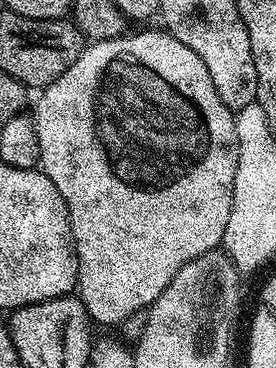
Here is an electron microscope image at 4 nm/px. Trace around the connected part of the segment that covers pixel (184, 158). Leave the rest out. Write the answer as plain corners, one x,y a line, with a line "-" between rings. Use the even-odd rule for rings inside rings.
166,30
160,32
136,32
133,36
122,34
113,40
97,40
89,43
83,52
78,54
74,66
66,70
54,82
39,93
36,100
36,133
38,134
38,150
40,151
39,169
47,174
50,182
58,186
58,194
62,194
62,202
66,202
66,210
70,218
72,244
76,248
76,288
78,299
84,303
88,311
89,321
93,325
113,324
119,326
135,312
142,312
152,307
152,303
170,286
174,274
186,266
194,258
207,252
215,252
223,242
226,224
229,221
231,200
234,198
235,172
238,170
239,142
235,136
236,117
218,98
218,90
214,90
214,82
210,82
210,74
206,70
206,62
190,50
190,46
182,46
178,38
174,38

